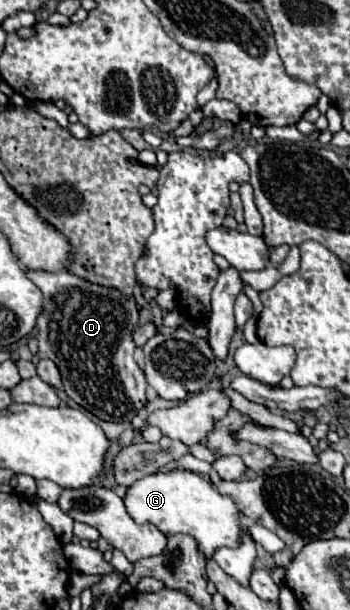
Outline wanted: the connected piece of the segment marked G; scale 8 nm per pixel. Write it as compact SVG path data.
M175 469L169 473L151 473L143 479L137 479L127 487L127 495L123 497L127 513L137 523L151 523L161 529L165 535L189 533L197 539L199 549L211 559L217 547L237 547L239 533L245 529L243 517L235 507L231 497L223 497L211 481L205 481L201 475Z

